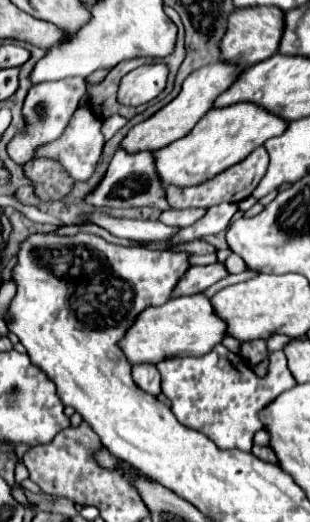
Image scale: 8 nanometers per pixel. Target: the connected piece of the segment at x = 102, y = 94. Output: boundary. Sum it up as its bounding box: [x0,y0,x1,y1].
[86,58,150,120]

